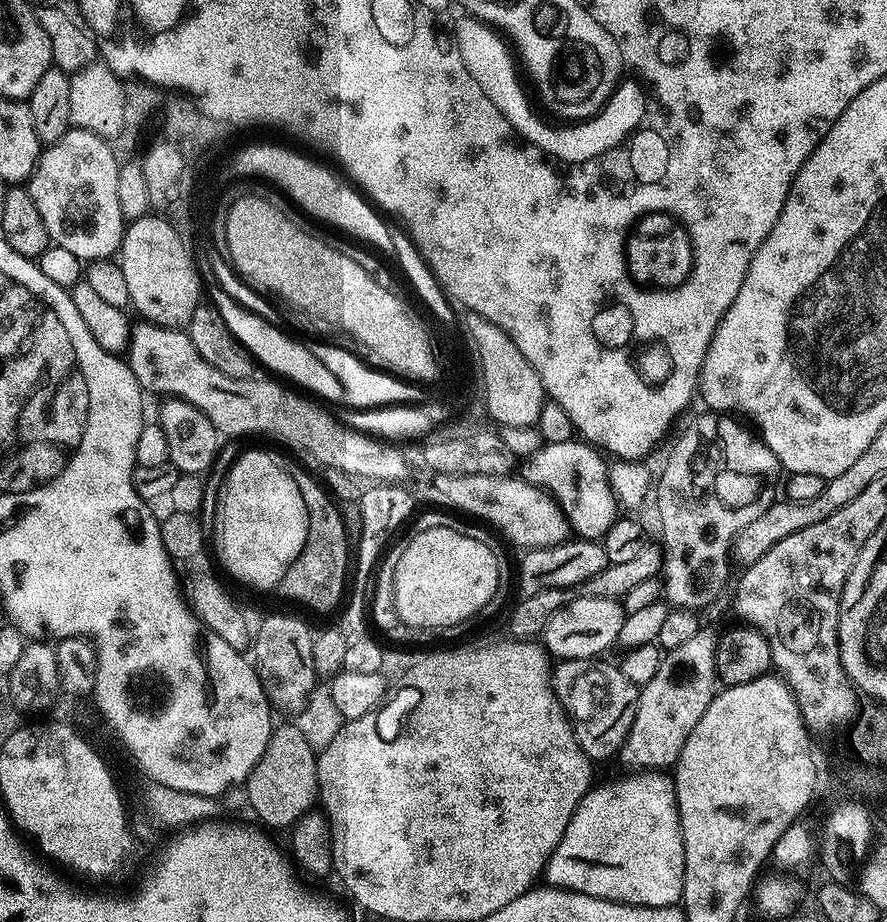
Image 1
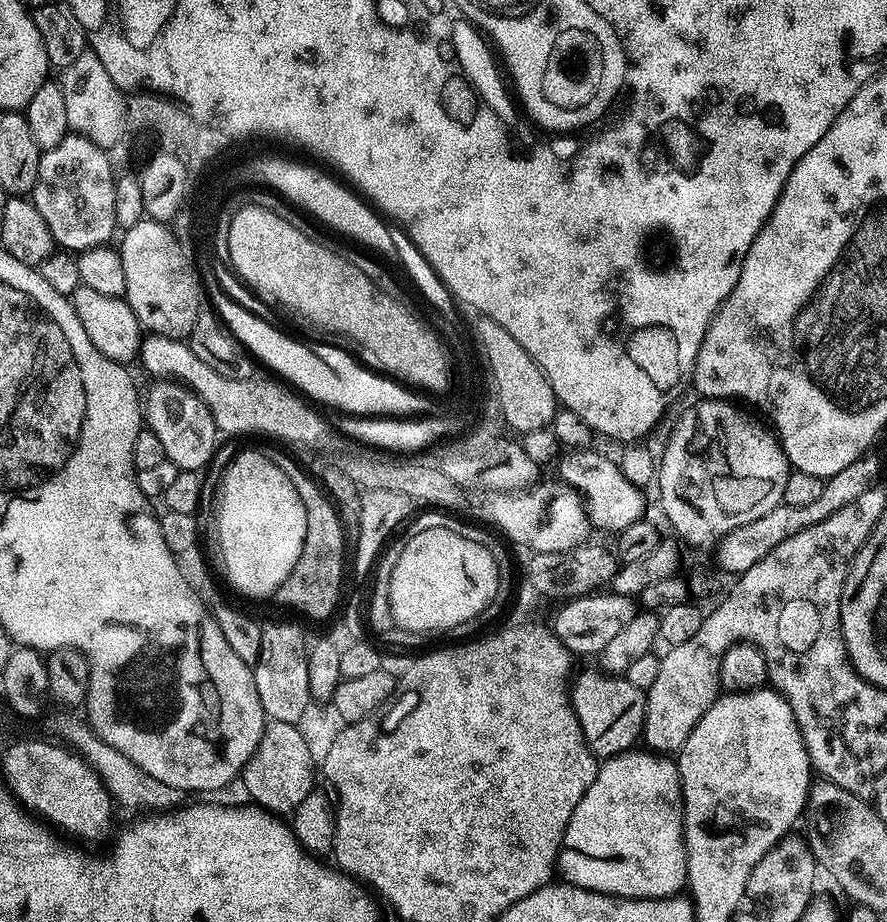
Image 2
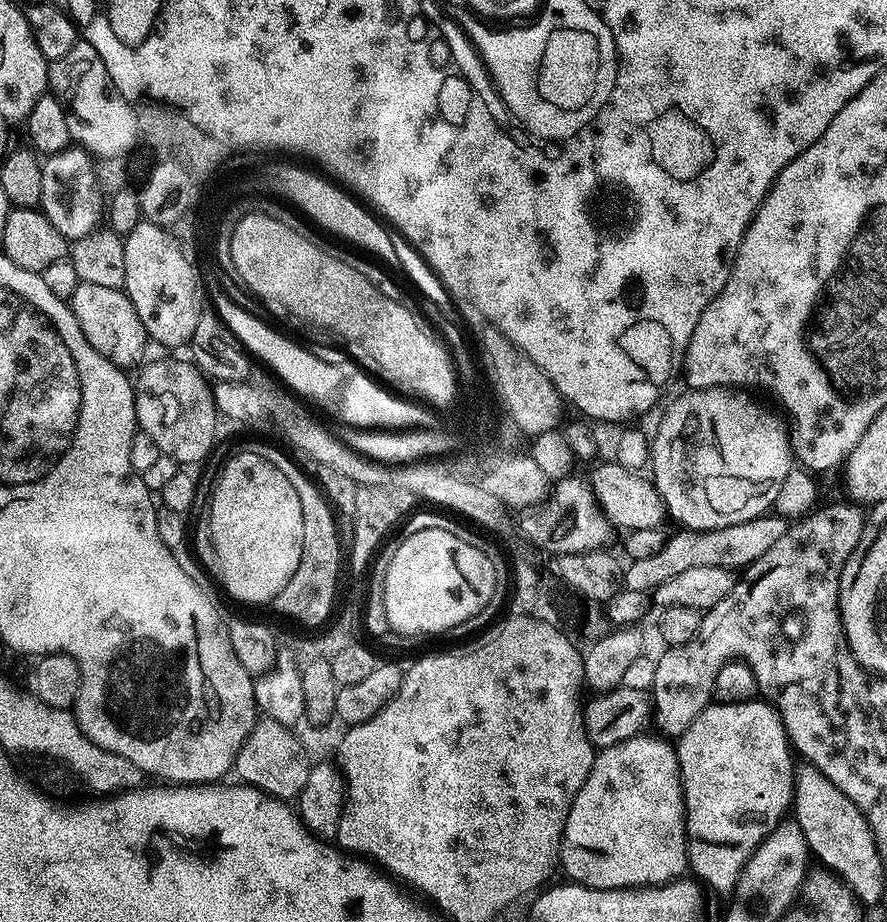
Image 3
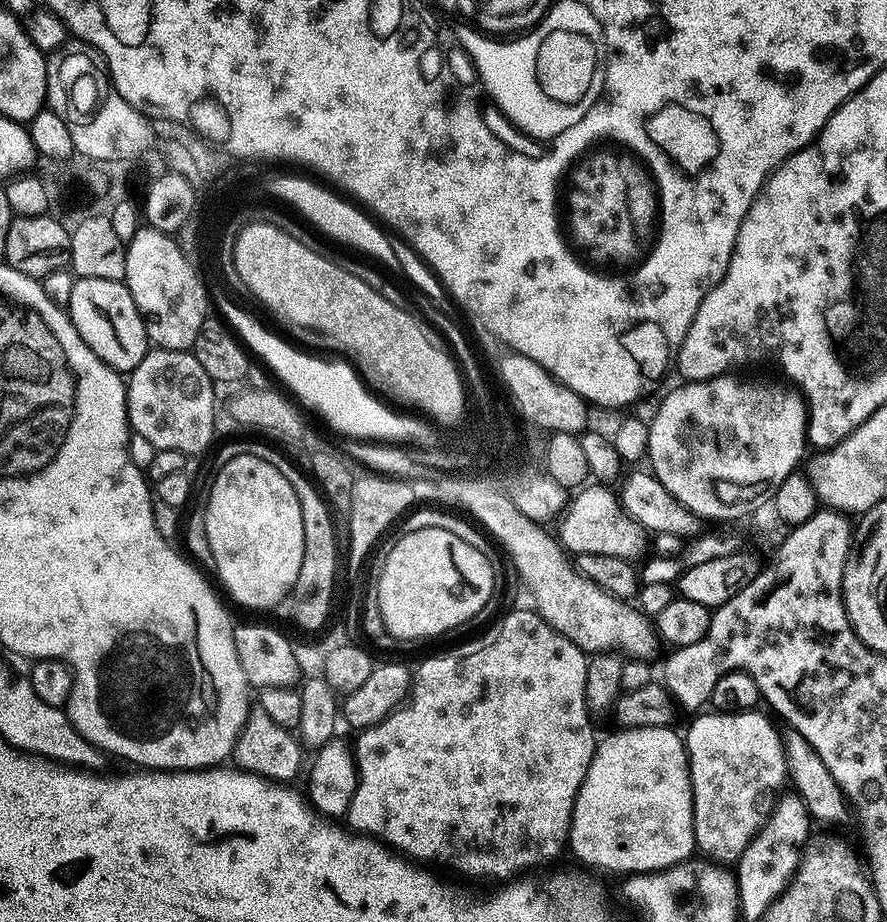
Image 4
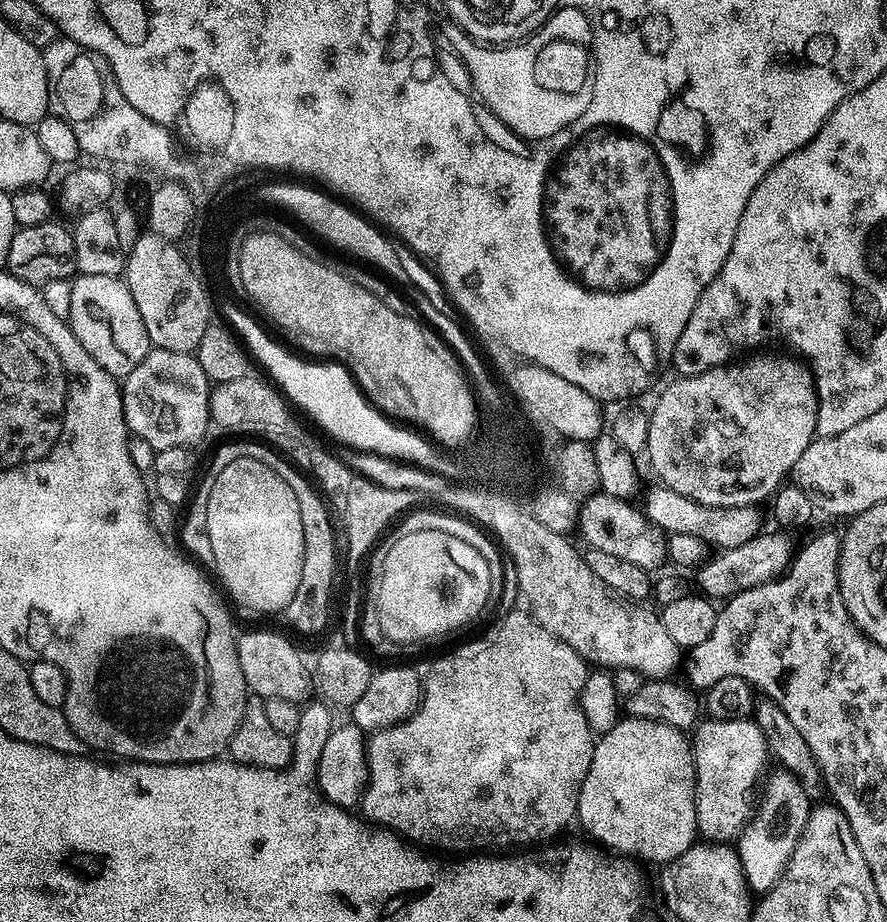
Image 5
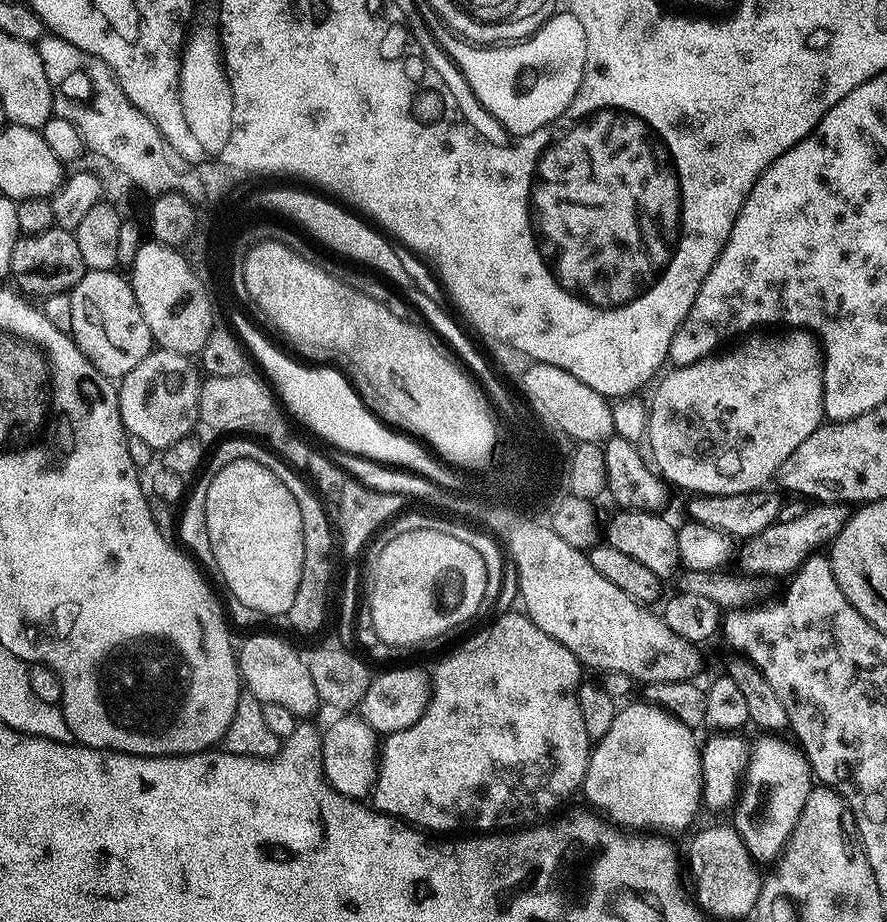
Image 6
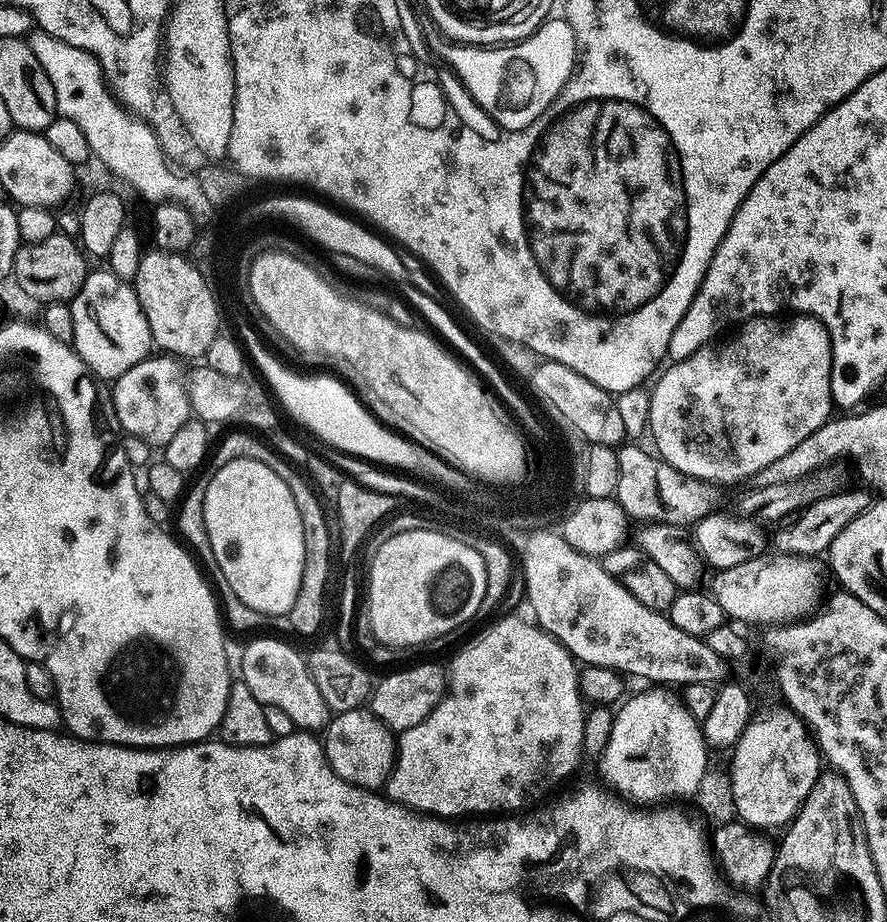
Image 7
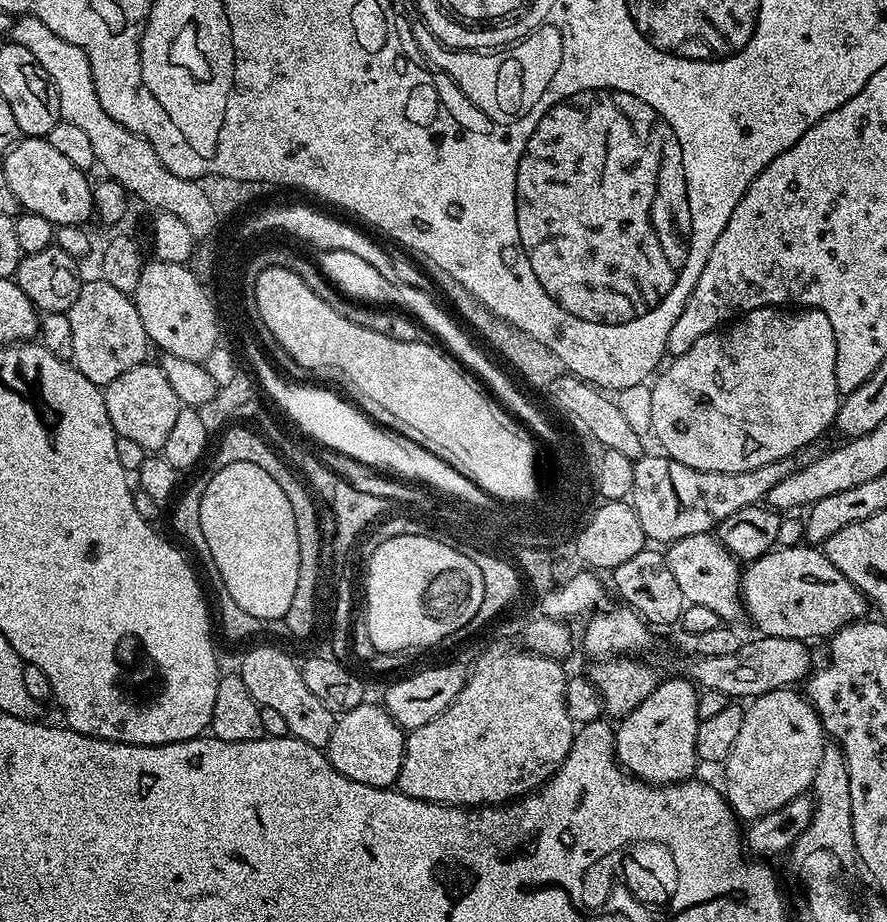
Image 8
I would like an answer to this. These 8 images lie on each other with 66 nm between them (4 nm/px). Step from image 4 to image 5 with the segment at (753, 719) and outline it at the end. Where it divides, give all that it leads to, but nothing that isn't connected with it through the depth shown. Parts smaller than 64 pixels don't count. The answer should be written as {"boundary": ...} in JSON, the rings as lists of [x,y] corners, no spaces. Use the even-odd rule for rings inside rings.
{"boundary":[[[708,718],[695,729],[694,735],[697,829],[708,838],[735,837],[741,831],[740,823],[744,820],[744,799],[755,786],[756,778],[764,766],[766,741],[762,730],[752,718]]]}

